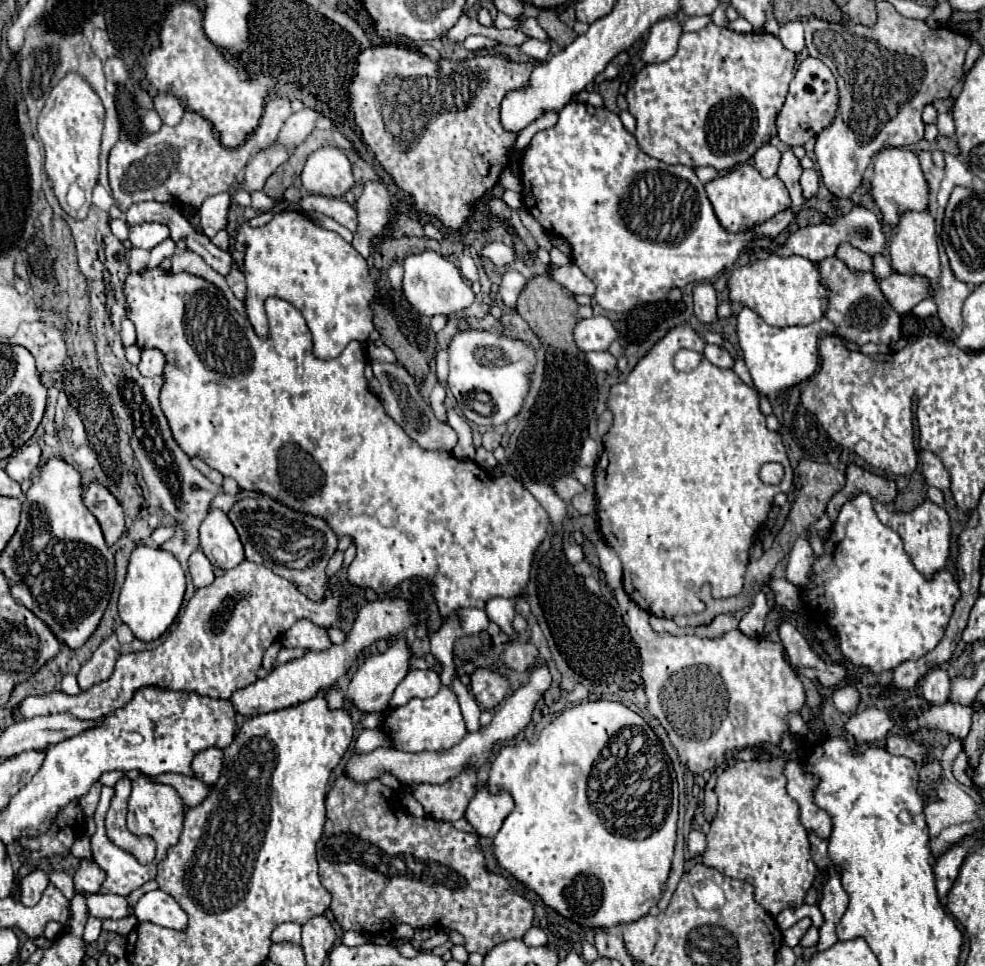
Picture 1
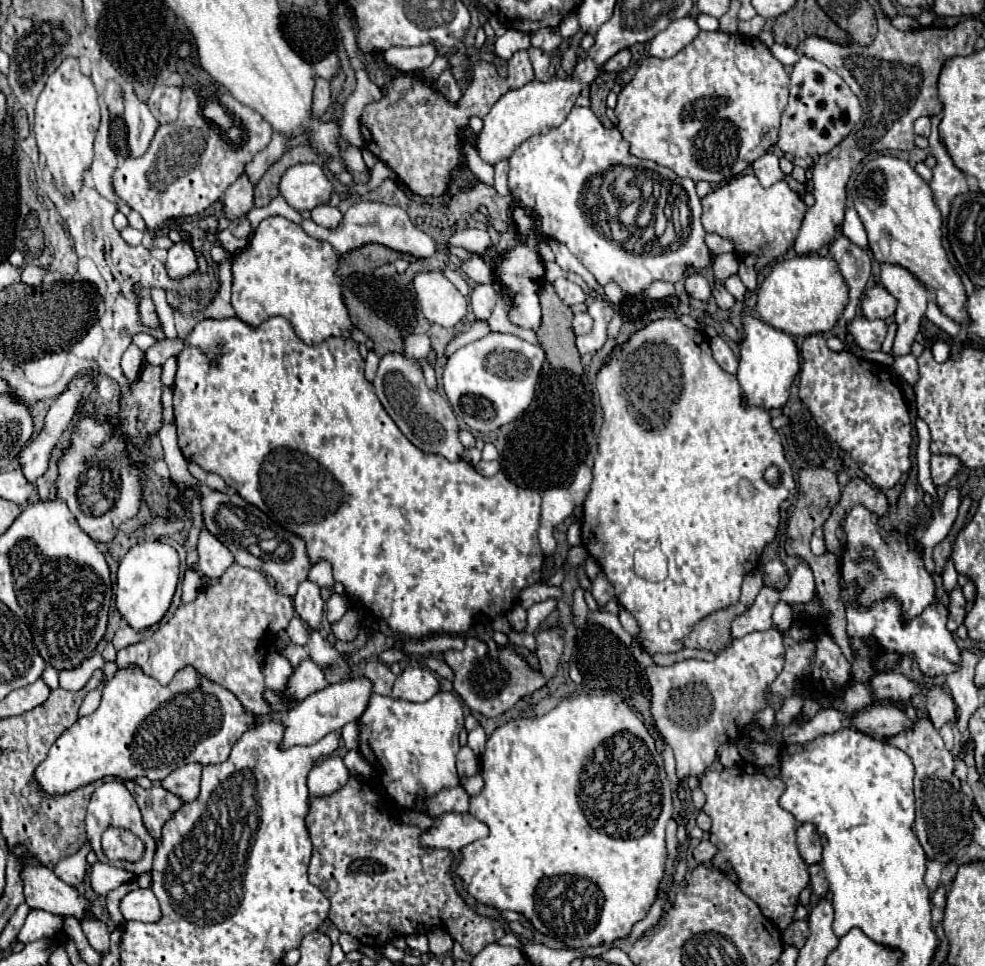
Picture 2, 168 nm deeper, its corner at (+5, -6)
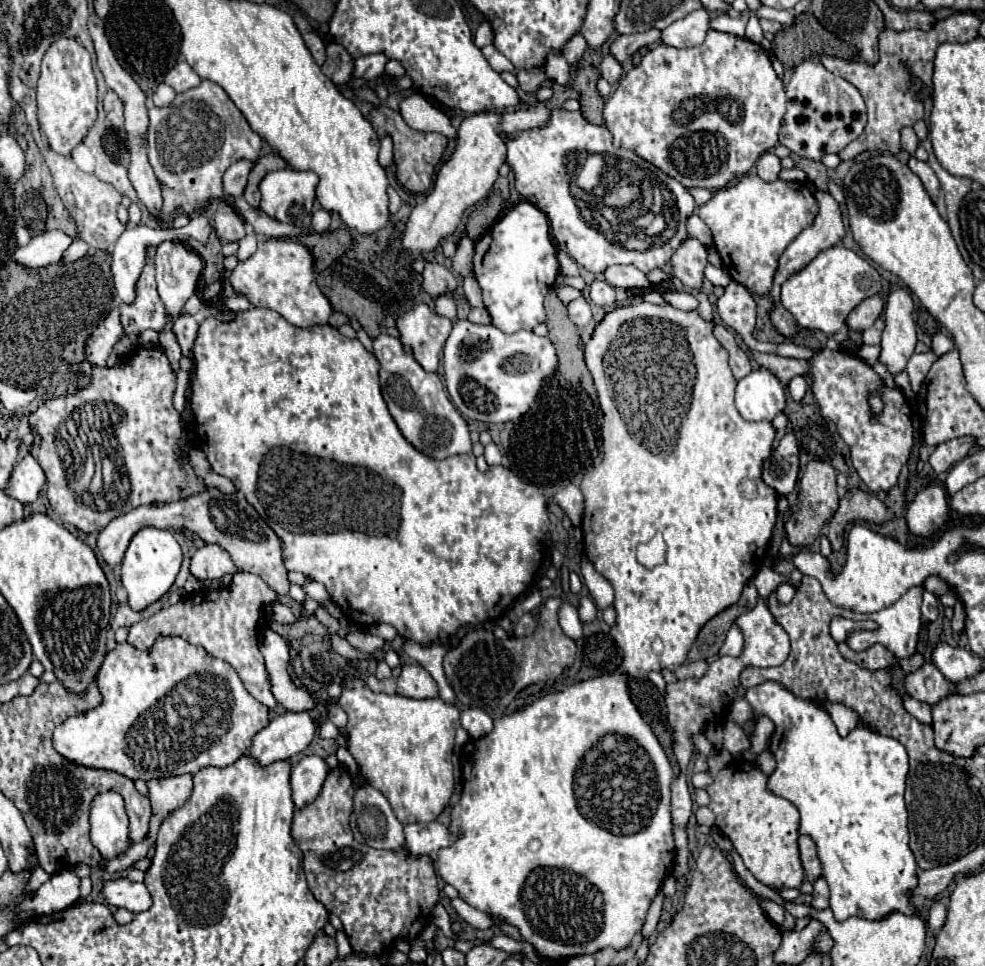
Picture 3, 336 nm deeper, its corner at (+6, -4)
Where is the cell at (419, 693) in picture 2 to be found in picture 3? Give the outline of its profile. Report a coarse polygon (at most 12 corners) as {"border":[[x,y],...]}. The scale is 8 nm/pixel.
{"border":[[405,665],[397,693],[437,697],[437,683],[421,665]]}

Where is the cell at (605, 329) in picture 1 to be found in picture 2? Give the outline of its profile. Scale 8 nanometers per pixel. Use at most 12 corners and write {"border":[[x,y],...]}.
{"border":[[588,313],[574,315],[574,333],[584,335],[592,329]]}

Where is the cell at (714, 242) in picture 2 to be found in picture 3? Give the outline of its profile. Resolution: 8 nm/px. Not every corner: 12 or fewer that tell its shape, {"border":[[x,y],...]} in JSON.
{"border":[[697,215],[689,217],[689,235],[705,247],[713,243],[709,227]]}

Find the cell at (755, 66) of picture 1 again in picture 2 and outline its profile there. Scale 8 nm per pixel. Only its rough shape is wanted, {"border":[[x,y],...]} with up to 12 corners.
{"border":[[700,31],[618,93],[632,155],[694,183],[778,141],[788,73]]}

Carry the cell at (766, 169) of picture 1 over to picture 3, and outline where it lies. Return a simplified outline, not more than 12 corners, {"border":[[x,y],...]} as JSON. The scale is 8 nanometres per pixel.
{"border":[[763,153],[757,175],[771,183],[779,179],[781,163],[775,153]]}

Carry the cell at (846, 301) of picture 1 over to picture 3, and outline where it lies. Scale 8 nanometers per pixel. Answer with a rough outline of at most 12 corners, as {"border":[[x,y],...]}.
{"border":[[883,319],[861,333],[865,345],[879,345],[885,327]]}

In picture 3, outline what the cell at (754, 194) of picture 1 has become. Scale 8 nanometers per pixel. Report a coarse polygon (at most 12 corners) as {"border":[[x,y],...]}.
{"border":[[745,175],[695,213],[723,269],[767,295],[813,221],[805,183]]}

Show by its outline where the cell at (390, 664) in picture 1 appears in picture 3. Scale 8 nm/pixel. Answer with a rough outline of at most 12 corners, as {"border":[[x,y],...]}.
{"border":[[331,701],[277,715],[253,737],[261,765],[301,753]]}

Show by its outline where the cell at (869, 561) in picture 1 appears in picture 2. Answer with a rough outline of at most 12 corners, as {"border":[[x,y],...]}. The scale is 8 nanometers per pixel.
{"border":[[896,599],[846,607],[848,635],[912,653],[924,675],[950,675],[960,649],[946,607],[908,625]]}

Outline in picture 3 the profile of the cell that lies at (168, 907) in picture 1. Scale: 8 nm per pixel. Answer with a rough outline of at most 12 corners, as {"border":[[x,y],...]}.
{"border":[[107,881],[103,895],[131,913],[147,911],[153,899],[143,883]]}

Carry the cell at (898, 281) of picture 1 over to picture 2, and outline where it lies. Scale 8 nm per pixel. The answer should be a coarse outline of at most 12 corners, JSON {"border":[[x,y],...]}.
{"border":[[870,287],[860,309],[866,319],[894,315],[896,299],[884,287]]}

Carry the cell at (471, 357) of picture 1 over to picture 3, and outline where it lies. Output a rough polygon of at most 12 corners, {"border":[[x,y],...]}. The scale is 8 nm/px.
{"border":[[467,319],[443,349],[455,409],[519,419],[557,355],[533,331]]}

